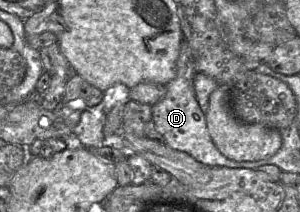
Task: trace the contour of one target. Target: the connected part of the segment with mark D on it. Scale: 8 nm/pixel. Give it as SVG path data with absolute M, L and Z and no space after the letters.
M183 38L176 62L176 77L165 85L167 92L164 98L152 105L156 130L163 136L166 145L188 153L205 165L257 169L256 162L263 162L263 159L258 161L234 161L224 156L213 143L208 132L205 114L201 110L195 95L194 76L196 73L191 48Z

